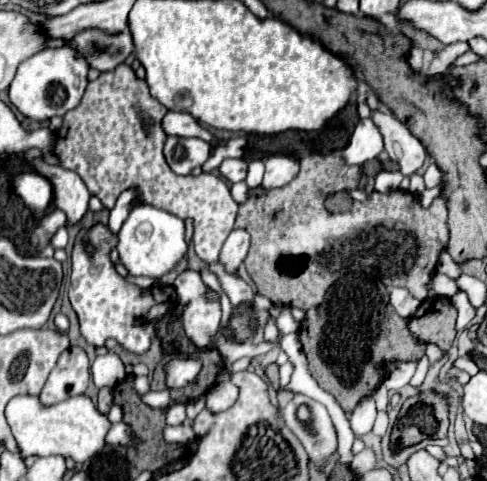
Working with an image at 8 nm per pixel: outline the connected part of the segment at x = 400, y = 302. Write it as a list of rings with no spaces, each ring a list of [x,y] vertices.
[[[392,288],[390,290],[390,304],[394,306],[394,310],[402,318],[412,316],[412,312],[416,312],[416,308],[420,306],[420,302],[406,288]]]

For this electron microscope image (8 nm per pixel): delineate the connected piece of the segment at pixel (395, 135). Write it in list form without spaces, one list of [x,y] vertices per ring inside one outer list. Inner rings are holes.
[[[388,108],[372,112],[372,118],[384,136],[384,150],[390,160],[400,164],[400,172],[404,176],[412,176],[426,158],[426,148],[422,142],[412,136],[412,132],[398,118],[394,118]]]

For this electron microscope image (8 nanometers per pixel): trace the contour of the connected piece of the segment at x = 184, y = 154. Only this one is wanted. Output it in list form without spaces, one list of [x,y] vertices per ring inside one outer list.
[[[168,136],[164,146],[164,156],[172,172],[188,176],[194,168],[202,166],[210,156],[210,144],[200,138],[176,138]]]

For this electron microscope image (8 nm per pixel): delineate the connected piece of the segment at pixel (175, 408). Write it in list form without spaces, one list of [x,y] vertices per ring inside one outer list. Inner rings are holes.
[[[172,404],[166,410],[166,424],[182,424],[186,420],[186,406],[184,404]]]

